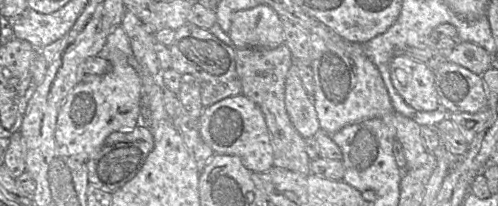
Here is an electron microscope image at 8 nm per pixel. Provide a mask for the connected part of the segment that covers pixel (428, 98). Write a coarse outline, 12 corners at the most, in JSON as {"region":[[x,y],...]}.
{"region":[[405,55],[391,82],[418,111],[441,108],[434,70]]}

